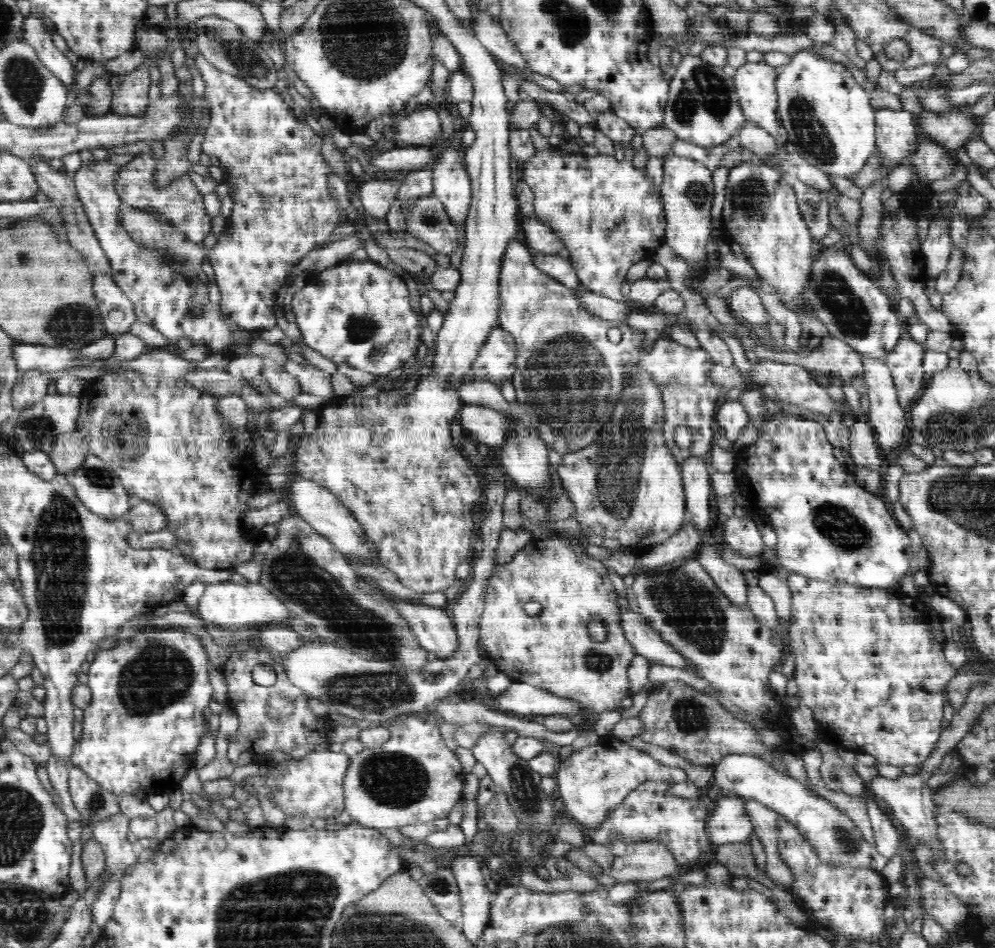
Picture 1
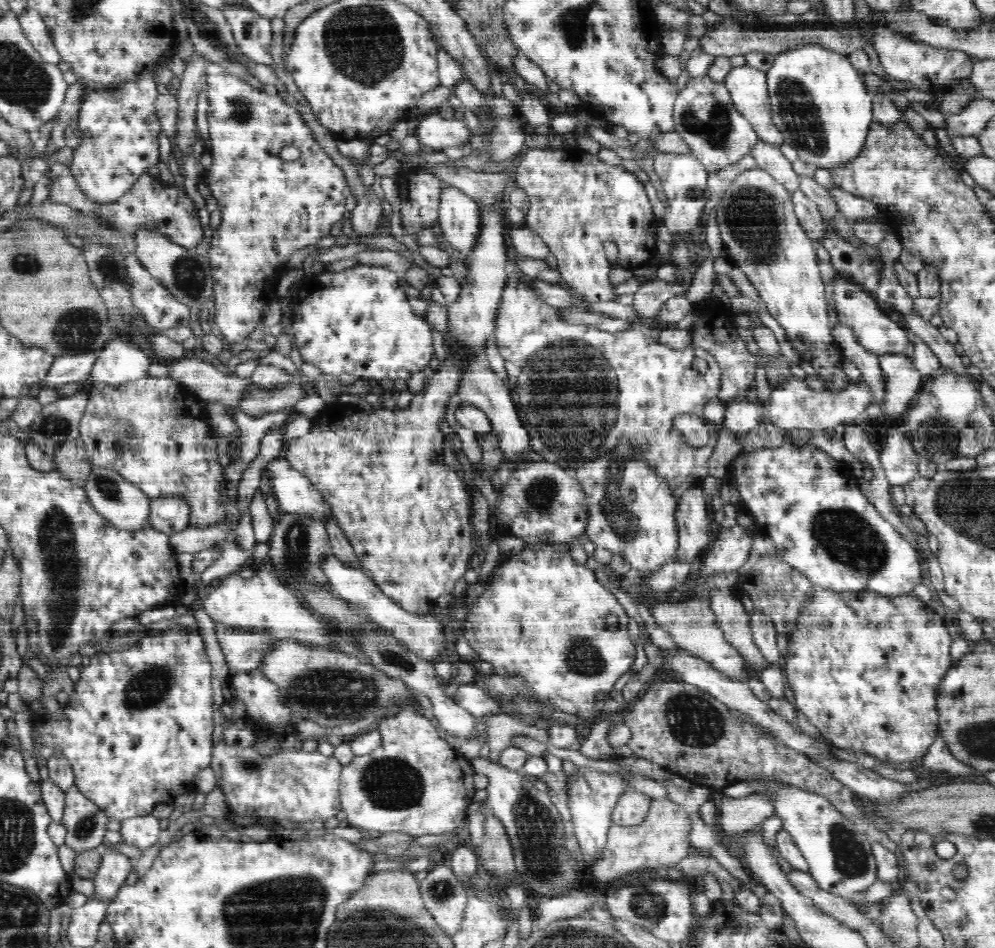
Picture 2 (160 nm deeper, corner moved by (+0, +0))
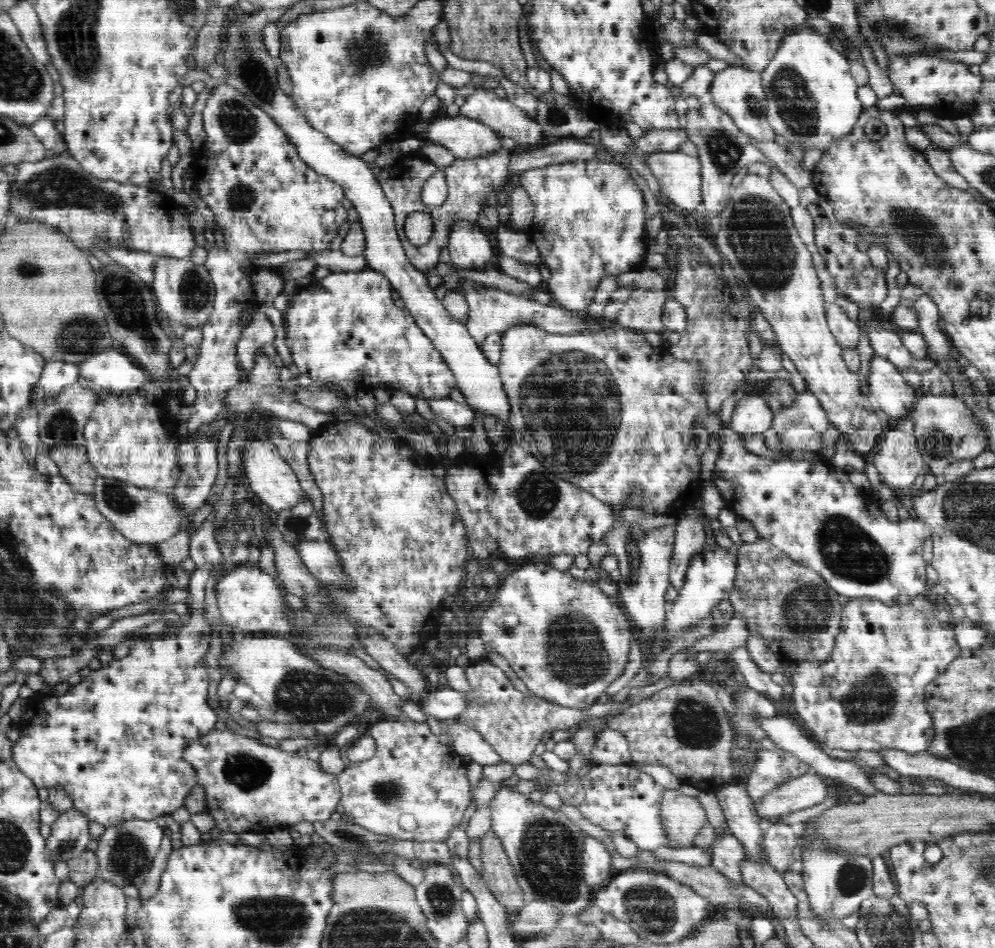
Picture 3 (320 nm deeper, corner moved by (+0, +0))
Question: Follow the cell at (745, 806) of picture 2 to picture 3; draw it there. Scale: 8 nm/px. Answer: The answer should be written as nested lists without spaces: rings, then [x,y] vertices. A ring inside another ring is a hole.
[[[813,772],[782,784],[769,793],[760,803],[754,804],[761,819],[774,817],[811,808],[824,802],[829,796],[831,783],[818,778]]]

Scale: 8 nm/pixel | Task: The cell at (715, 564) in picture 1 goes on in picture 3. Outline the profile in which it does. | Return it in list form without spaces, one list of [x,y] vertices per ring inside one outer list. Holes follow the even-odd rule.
[[[746,646],[734,649],[730,654],[730,659],[733,659],[738,665],[748,688],[757,690],[766,695],[770,700],[776,701],[780,707],[782,706],[782,703],[779,703],[782,700],[782,696],[784,696],[782,687],[771,679],[771,674],[762,672],[759,666],[752,662]]]

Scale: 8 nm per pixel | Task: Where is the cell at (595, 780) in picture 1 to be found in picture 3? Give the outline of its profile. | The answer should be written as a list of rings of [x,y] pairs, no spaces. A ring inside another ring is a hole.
[[[586,835],[582,842],[583,877],[588,887],[598,890],[613,875],[611,857],[603,843]]]

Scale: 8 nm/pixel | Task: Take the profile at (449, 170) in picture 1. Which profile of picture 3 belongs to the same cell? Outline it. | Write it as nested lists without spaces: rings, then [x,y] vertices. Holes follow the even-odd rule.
[[[460,220],[450,228],[448,250],[450,263],[462,271],[480,271],[489,266],[492,244],[479,224]]]

